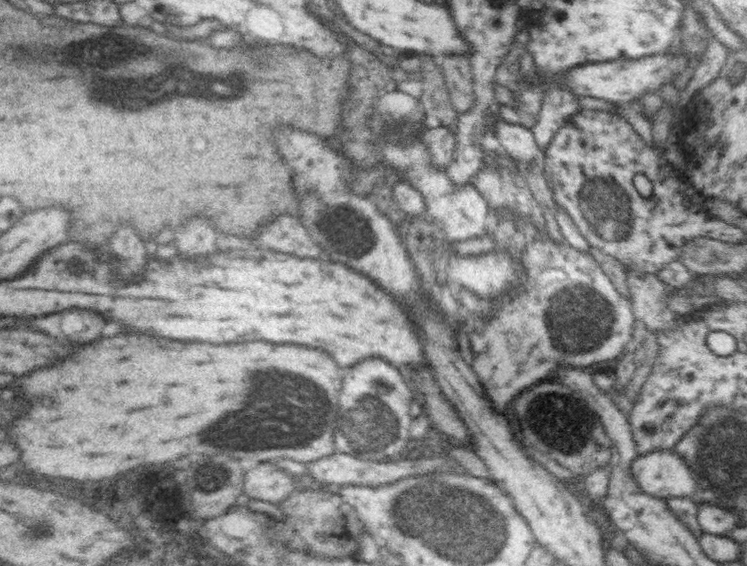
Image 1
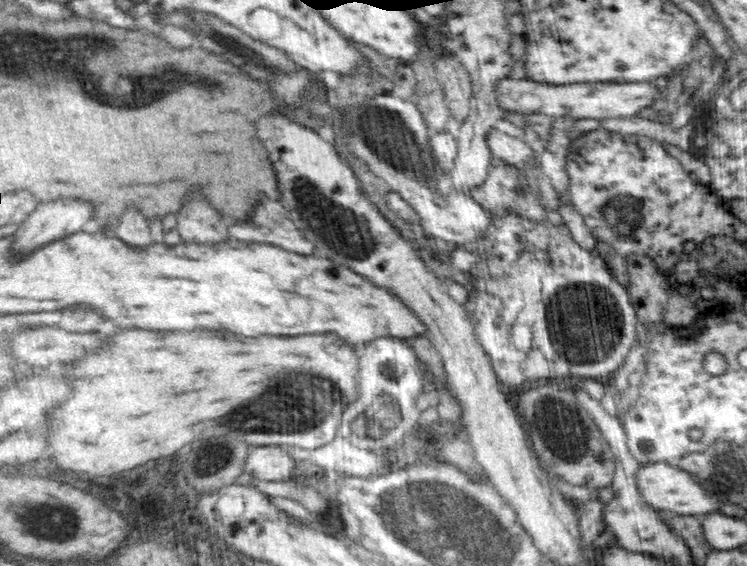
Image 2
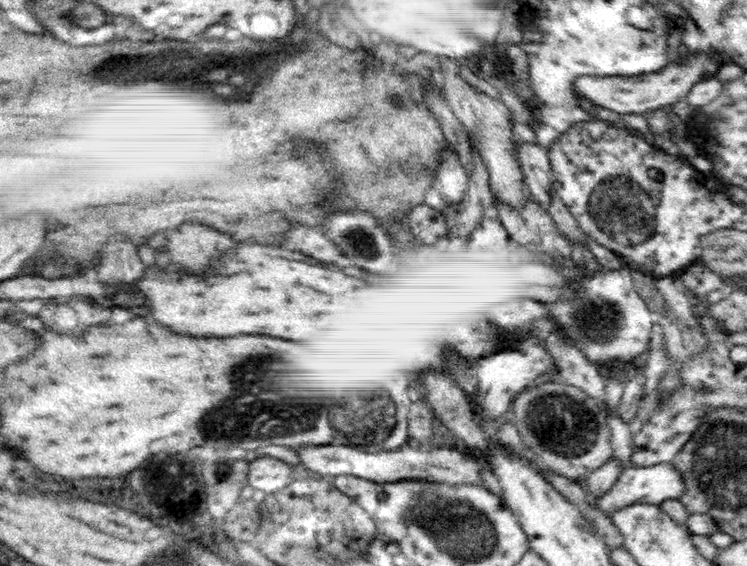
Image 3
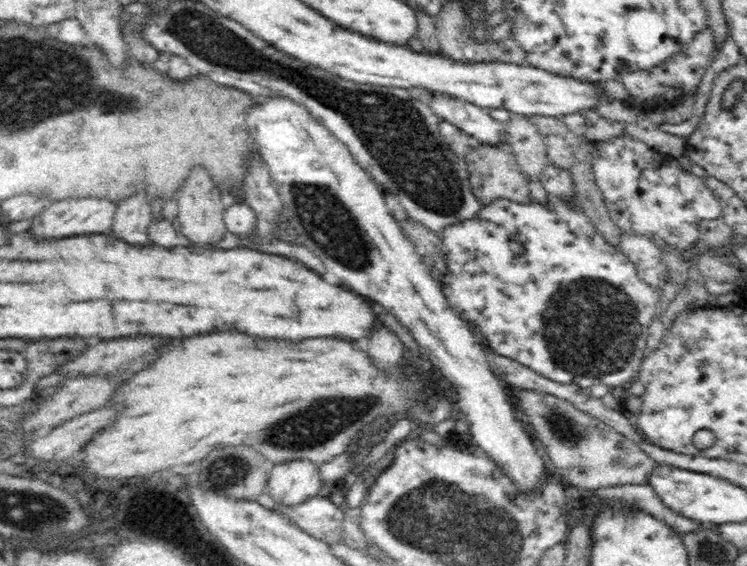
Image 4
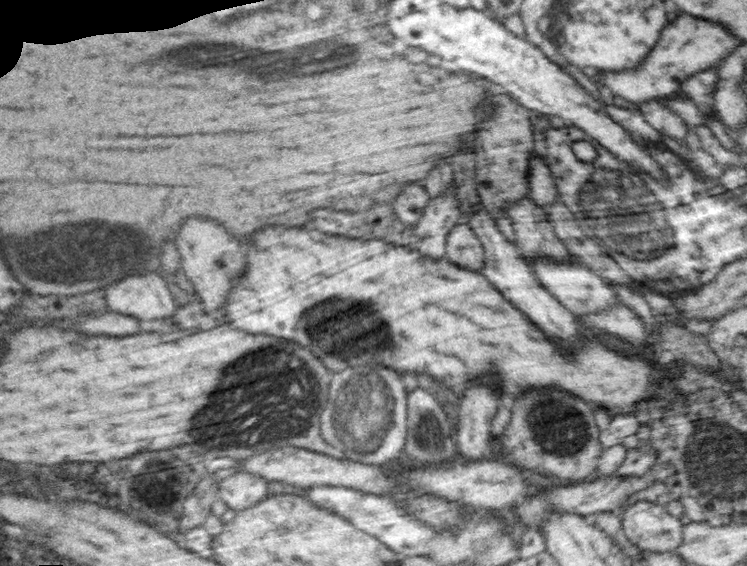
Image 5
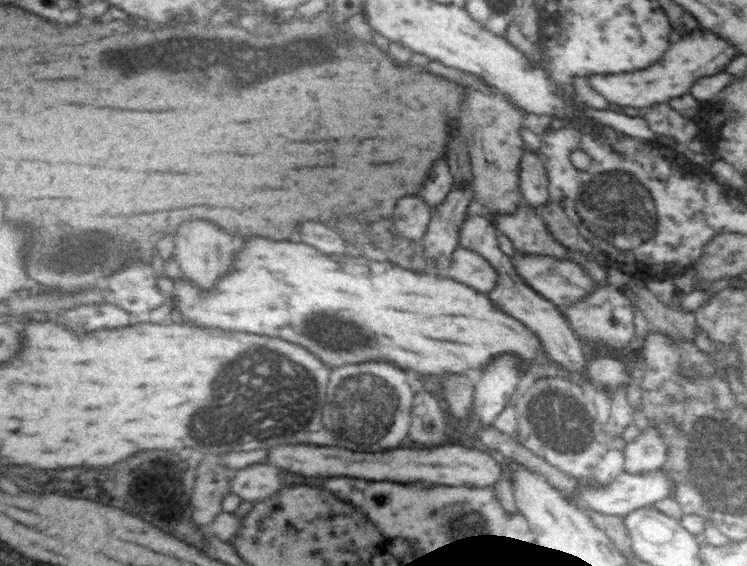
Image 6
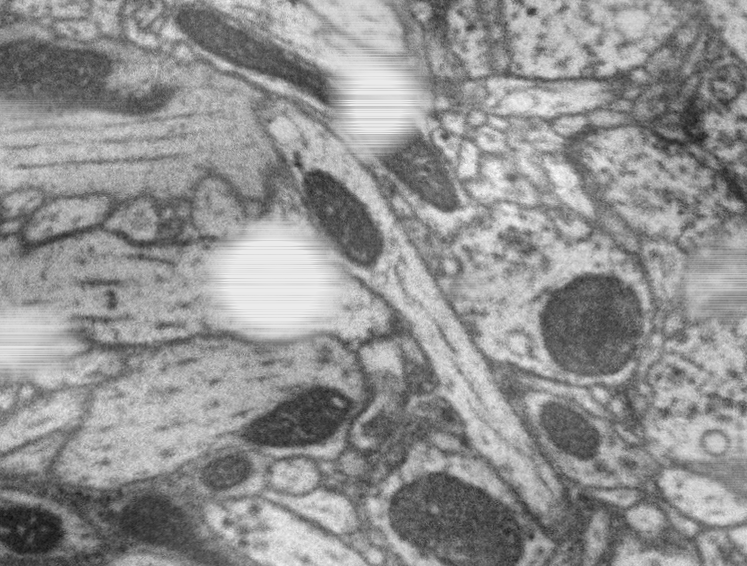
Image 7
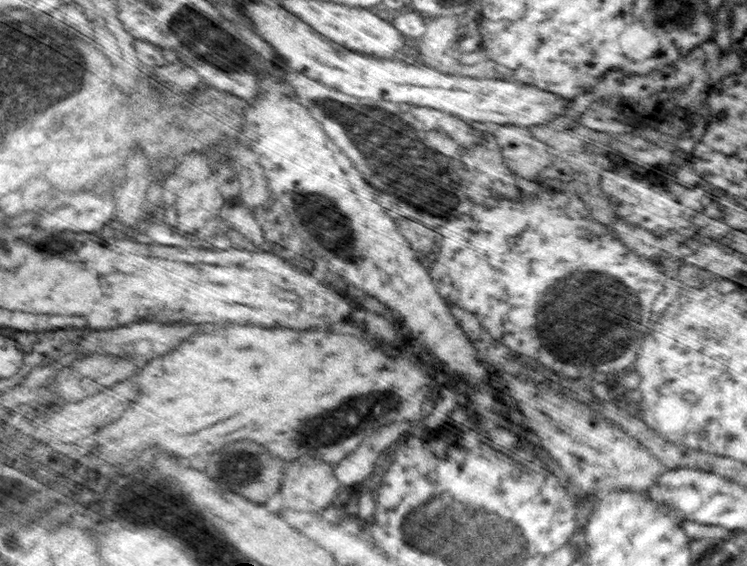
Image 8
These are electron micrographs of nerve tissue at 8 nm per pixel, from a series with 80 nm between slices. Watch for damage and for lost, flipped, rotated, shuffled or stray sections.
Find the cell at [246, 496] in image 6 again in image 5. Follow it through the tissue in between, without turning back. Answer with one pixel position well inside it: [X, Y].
[242, 490]

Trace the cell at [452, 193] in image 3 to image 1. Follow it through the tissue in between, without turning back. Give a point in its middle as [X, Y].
[440, 140]

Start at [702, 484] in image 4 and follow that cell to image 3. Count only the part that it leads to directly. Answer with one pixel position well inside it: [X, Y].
[655, 484]

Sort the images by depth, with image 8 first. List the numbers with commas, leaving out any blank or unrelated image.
8, 4, 7, 2, 1, 3, 6, 5

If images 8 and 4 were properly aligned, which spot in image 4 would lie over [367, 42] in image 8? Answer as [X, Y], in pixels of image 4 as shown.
[372, 23]

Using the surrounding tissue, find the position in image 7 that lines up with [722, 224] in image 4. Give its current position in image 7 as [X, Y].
[739, 216]

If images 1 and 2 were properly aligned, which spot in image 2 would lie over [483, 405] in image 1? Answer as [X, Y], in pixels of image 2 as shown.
[490, 394]

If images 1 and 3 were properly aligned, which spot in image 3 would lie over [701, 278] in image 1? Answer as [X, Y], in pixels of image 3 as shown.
[726, 276]

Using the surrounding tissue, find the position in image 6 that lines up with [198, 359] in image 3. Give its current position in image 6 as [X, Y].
[201, 364]

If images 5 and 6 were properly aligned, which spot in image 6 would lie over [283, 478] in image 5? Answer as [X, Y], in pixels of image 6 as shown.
[287, 467]

